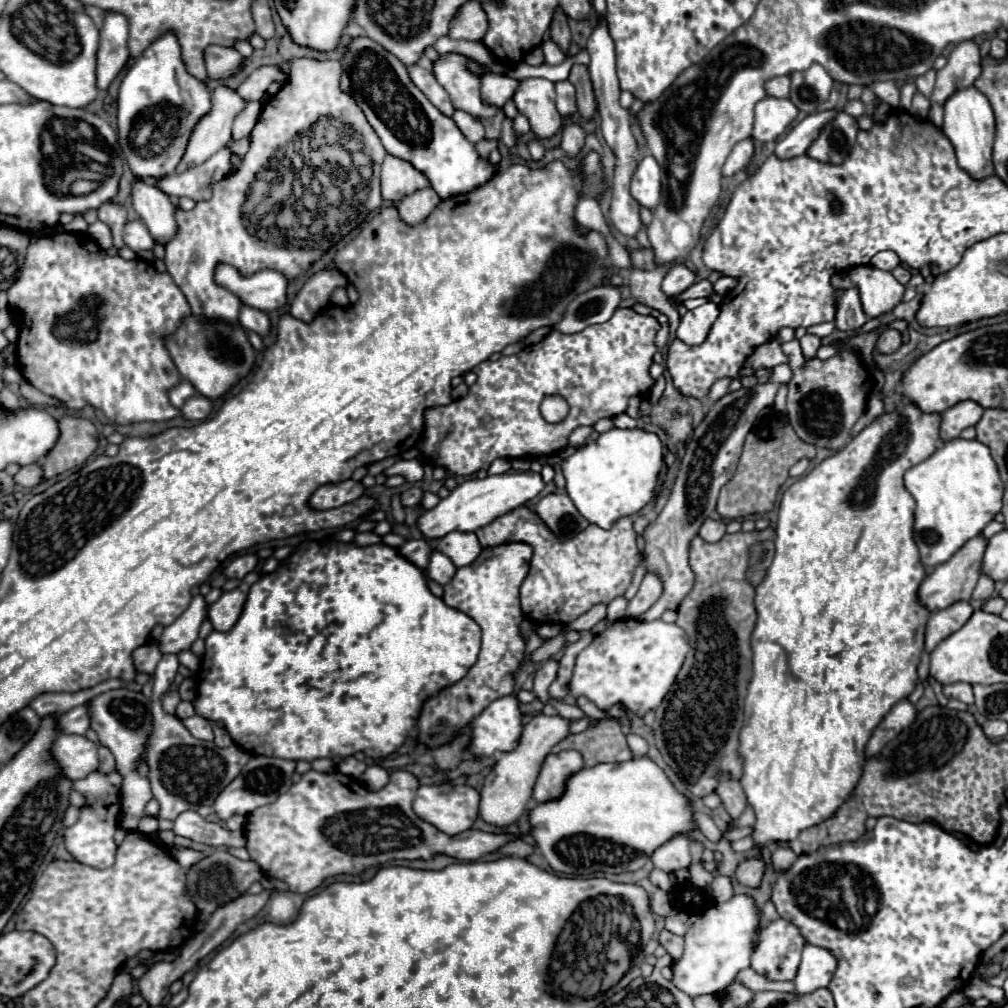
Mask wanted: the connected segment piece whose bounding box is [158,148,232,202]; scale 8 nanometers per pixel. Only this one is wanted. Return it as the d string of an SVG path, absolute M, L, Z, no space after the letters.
M222 148L220 152L216 152L210 160L188 168L182 174L170 174L164 176L158 182L158 188L162 188L168 196L186 196L192 198L196 202L200 200L210 200L212 198L212 186L216 182L220 182L222 178L228 176L232 164L230 164L232 152L228 148Z

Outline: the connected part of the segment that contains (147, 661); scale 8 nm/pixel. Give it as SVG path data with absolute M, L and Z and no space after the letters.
M146 644L134 652L134 666L138 672L152 674L160 658L162 658L160 648L156 644Z

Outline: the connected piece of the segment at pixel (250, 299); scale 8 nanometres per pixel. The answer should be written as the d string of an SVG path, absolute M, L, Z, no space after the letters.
M218 264L214 272L218 286L236 294L242 304L258 310L276 310L286 304L286 278L276 270L260 270L252 276L244 276L230 264Z

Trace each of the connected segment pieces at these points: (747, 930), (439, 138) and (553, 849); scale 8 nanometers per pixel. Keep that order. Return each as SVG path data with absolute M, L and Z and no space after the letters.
M732 896L724 904L712 904L698 914L696 922L686 932L682 958L672 966L674 986L690 998L702 994L718 994L734 982L736 974L750 966L752 940L758 932L758 910L748 896Z
M366 36L352 38L342 56L342 70L342 92L354 96L386 152L408 160L414 168L424 172L440 198L470 192L490 180L494 174L492 166L478 158L474 144L462 136L454 120L430 104L430 100L410 80L406 66L380 44Z
M646 756L620 764L596 764L594 768L582 768L574 772L566 780L562 796L558 800L548 800L546 804L536 804L530 810L528 822L532 826L530 834L536 842L536 848L550 864L550 868L558 874L582 876L582 878L594 878L594 876L604 878L606 868L616 868L608 870L610 872L608 878L614 874L640 870L650 860L652 852L658 846L662 846L676 834L690 832L694 826L686 796L676 792L664 770L658 768Z

